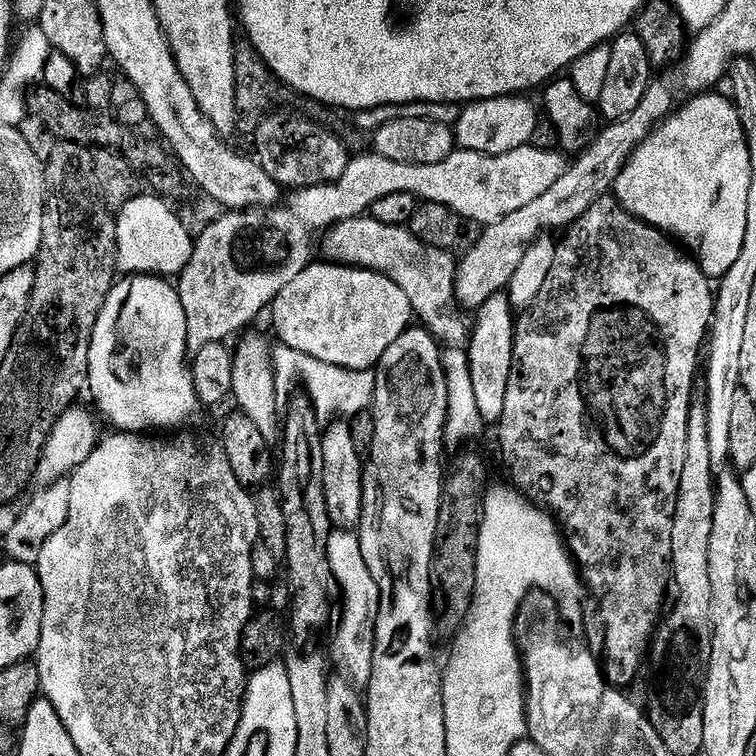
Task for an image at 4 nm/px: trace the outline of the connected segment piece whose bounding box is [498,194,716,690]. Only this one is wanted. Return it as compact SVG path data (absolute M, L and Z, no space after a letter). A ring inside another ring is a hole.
M615 195L598 198L598 202L594 202L582 218L571 224L563 236L564 241L561 239L556 245L554 267L550 269L550 278L546 278L546 286L542 286L536 301L516 324L514 366L510 370L510 387L506 389L506 407L498 425L500 452L504 455L504 464L512 475L511 483L516 491L537 508L551 513L562 529L566 547L586 589L582 613L587 647L598 654L605 680L624 690L627 684L635 682L640 667L646 664L650 645L666 612L664 599L670 596L674 510L678 506L678 486L682 482L682 466L686 462L688 419L694 403L692 387L696 384L696 367L702 364L700 347L703 344L705 347L716 315L716 292L713 281L687 251L681 250L665 233L645 220L630 215L617 202Z

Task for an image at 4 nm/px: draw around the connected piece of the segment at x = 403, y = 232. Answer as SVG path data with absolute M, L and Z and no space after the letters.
M365 214L343 220L323 233L325 261L345 264L348 268L368 268L402 286L406 298L412 300L412 311L441 345L464 348L470 340L470 320L457 306L456 269L458 260L451 251L428 245L407 227L386 226Z

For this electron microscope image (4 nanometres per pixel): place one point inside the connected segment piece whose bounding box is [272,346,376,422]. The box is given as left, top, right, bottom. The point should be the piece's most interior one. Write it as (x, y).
(332, 389)

